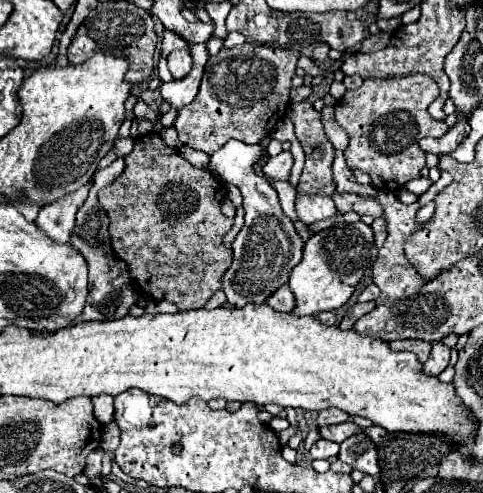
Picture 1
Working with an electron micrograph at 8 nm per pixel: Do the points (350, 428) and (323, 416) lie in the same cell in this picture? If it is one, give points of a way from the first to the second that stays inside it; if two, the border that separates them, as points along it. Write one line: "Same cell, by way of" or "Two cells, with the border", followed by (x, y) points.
Two cells, with the border (319, 427), (339, 425), (340, 423), (347, 423), (350, 420)

